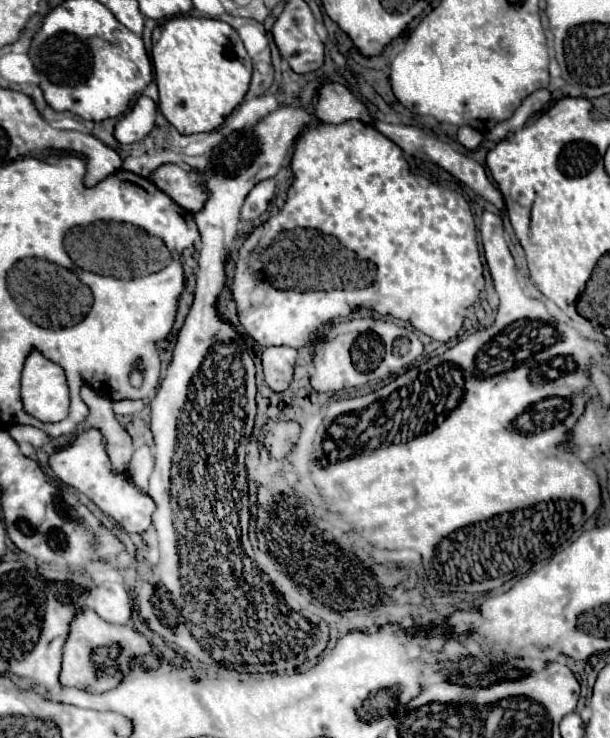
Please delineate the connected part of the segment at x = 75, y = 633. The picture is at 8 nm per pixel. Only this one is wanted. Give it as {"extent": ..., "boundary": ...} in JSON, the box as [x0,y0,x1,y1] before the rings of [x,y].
{"extent":[61,609,135,693],"boundary":[[[85,609],[71,623],[71,633],[63,649],[61,685],[77,687],[91,693],[103,693],[119,685],[127,675],[135,657],[135,631],[125,625],[113,625],[103,621],[95,611]]]}

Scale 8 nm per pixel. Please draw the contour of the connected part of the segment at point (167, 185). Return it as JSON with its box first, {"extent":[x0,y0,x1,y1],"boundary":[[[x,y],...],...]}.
{"extent":[149,165,205,213],"boundary":[[[161,165],[149,177],[165,195],[169,195],[179,207],[197,213],[205,203],[205,189],[189,181],[189,175],[179,165]]]}

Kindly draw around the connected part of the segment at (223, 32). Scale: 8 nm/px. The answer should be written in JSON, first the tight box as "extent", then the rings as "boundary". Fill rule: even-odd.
{"extent":[151,15,251,135],"boundary":[[[181,15],[167,19],[167,23],[153,29],[151,59],[155,67],[155,81],[159,87],[159,109],[165,119],[183,135],[213,131],[223,119],[241,103],[251,81],[251,57],[243,47],[237,31],[219,19]]]}

